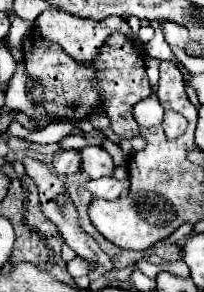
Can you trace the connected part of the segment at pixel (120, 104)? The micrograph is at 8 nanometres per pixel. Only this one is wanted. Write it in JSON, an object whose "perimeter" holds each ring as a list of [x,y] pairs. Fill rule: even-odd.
{"perimeter":[[[32,32],[24,40],[24,58],[26,70],[44,84],[42,106],[50,114],[60,120],[84,120],[92,110],[100,108],[108,114],[110,127],[116,134],[126,139],[138,136],[139,128],[132,118],[132,102],[136,94],[144,94],[146,98],[150,94],[150,84],[146,82],[148,76],[140,52],[130,38],[124,38],[122,34],[112,34],[112,38],[106,40],[104,50],[100,50],[100,62],[96,62],[96,70],[92,70],[92,66],[80,66],[78,62],[72,62],[72,58],[68,58],[68,54],[60,50],[60,46],[44,42],[44,38],[40,38],[36,32]]]}

